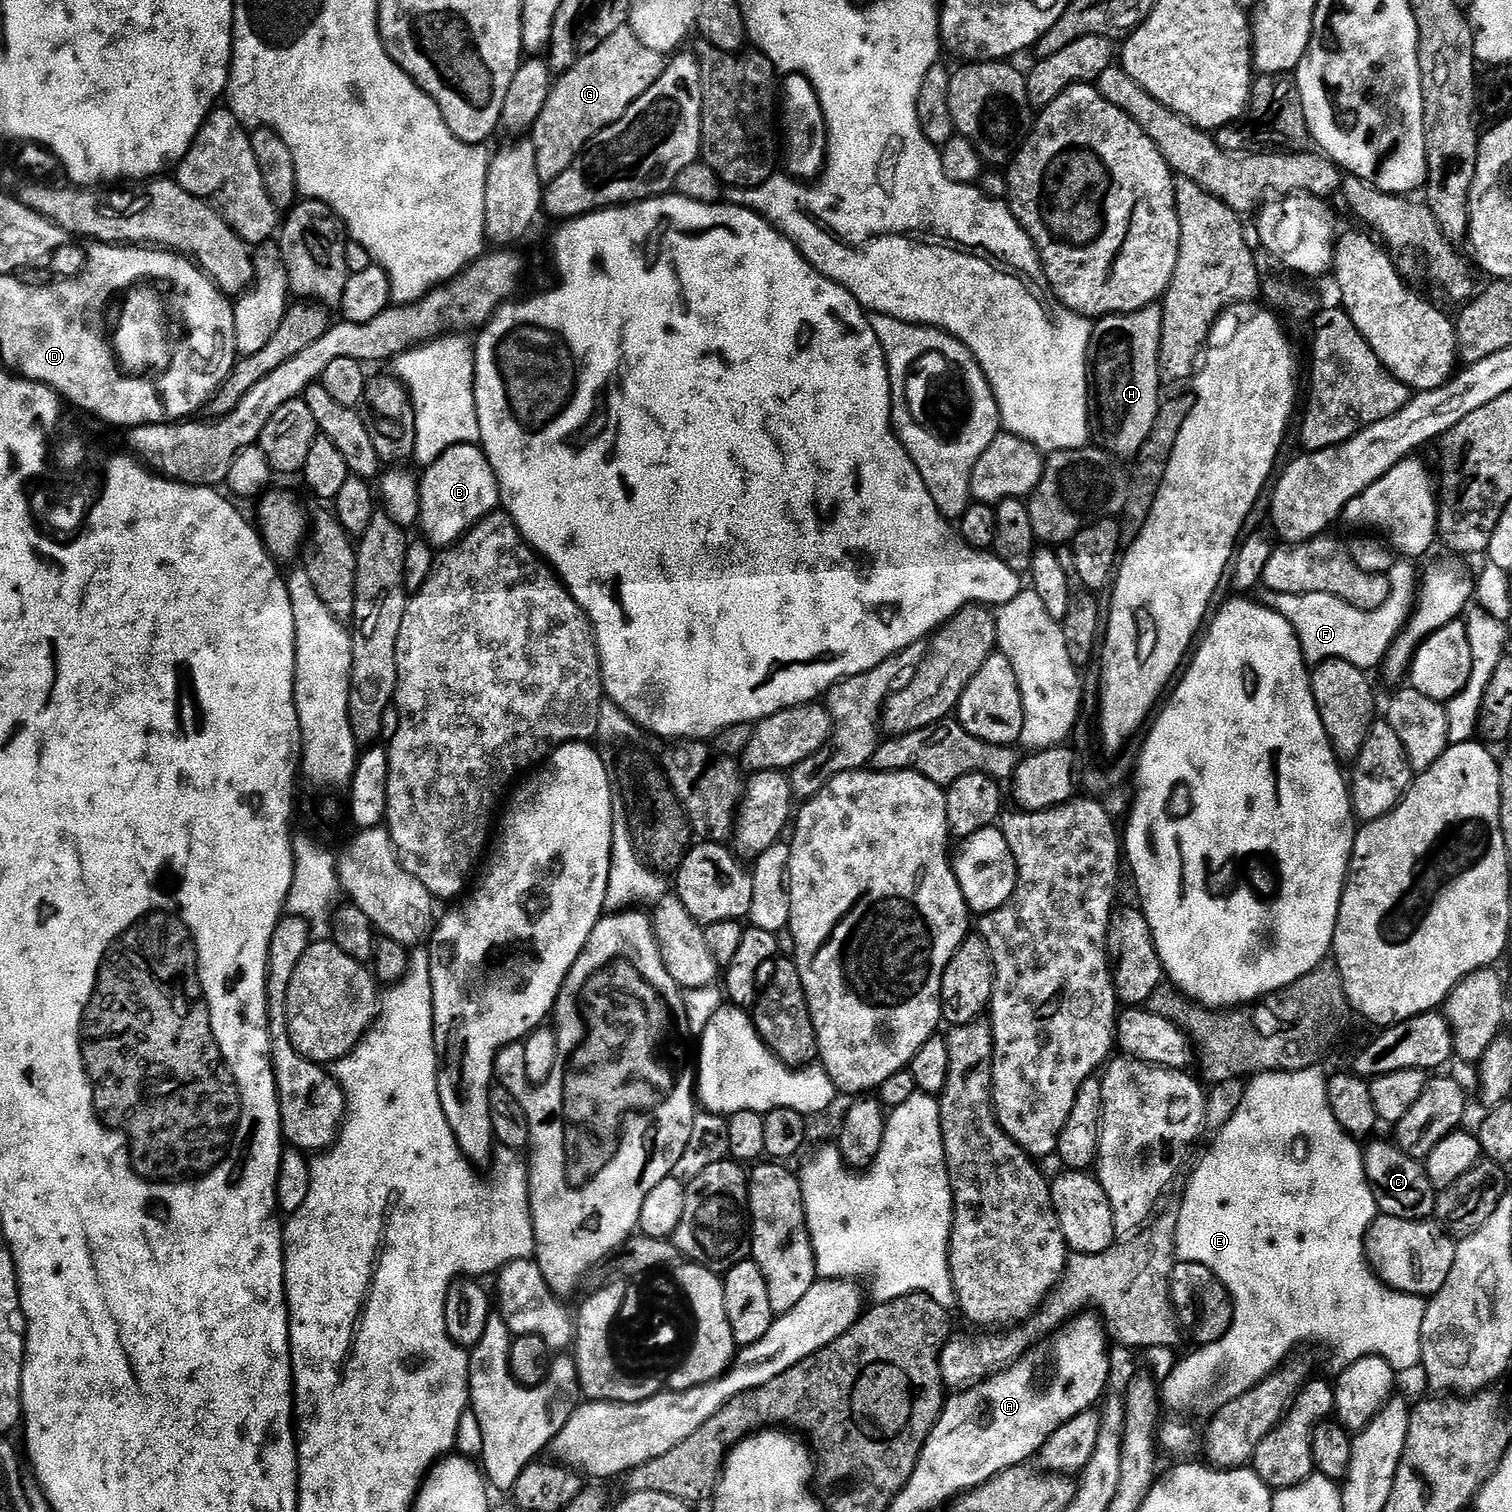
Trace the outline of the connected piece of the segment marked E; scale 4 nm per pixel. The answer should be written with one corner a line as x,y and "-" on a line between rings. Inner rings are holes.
1317,1066
1314,1068
1303,1068
1297,1072
1262,1072
1253,1075
1251,1079
1247,1081
1246,1087
1244,1089
1244,1097
1242,1098
1242,1106
1238,1106
1238,1110
1234,1114
1234,1118
1230,1118
1230,1122
1226,1122
1226,1126
1220,1129
1218,1135
1215,1137
1216,1140
1212,1144
1212,1149
1205,1154
1200,1160
1200,1165
1192,1172
1192,1177
1188,1180
1188,1189
1183,1189
1182,1199
1180,1202
1180,1213
1178,1214
1178,1226
1176,1227
1176,1255
1183,1262
1194,1262
1195,1264
1201,1264
1206,1266
1216,1275
1216,1279
1223,1284
1224,1289
1227,1290
1229,1296
1232,1297
1232,1325
1230,1330
1221,1340
1215,1340
1212,1344
1206,1344
1197,1347
1195,1350
1197,1352
1192,1352
1189,1354
1185,1360
1181,1359
1179,1363
1176,1364
1172,1373
1169,1374
1166,1379
1162,1382
1161,1399
1166,1401
1167,1407
1169,1406
1176,1412
1184,1412
1188,1407
1191,1406
1195,1400
1200,1400
1203,1396
1208,1396
1216,1388
1216,1401
1214,1402
1216,1408
1221,1408
1226,1406
1226,1402
1230,1402
1234,1398
1238,1398
1242,1394
1246,1394
1246,1390
1250,1390
1254,1386
1258,1386
1264,1379
1271,1376
1277,1368
1281,1367
1289,1359
1288,1356
1292,1351
1295,1350
1299,1344
1329,1344
1332,1347
1332,1364
1336,1367
1336,1370
1343,1370
1349,1368
1354,1362
1358,1362
1364,1356
1381,1356
1385,1362
1389,1364
1391,1368
1396,1369
1397,1373
1404,1374
1408,1372
1412,1367
1419,1365
1421,1363
1421,1356
1423,1354
1423,1338
1425,1330
1423,1328
1423,1318
1426,1316
1427,1303
1425,1297
1422,1296
1406,1296
1402,1292
1395,1292
1393,1296
1370,1296
1370,1288
1372,1288
1372,1279
1377,1276
1371,1264
1368,1263
1368,1258
1364,1250
1364,1237
1366,1235
1365,1230
1369,1228
1370,1225
1376,1221
1378,1215
1378,1209
1376,1206
1376,1199
1372,1193
1372,1187
1368,1184
1368,1175
1364,1169
1364,1153
1362,1151
1361,1145
1353,1137
1349,1136
1345,1132
1344,1128
1336,1121
1334,1114
1330,1110
1330,1102
1328,1101
1328,1076
1326,1072
1323,1072
1323,1067

